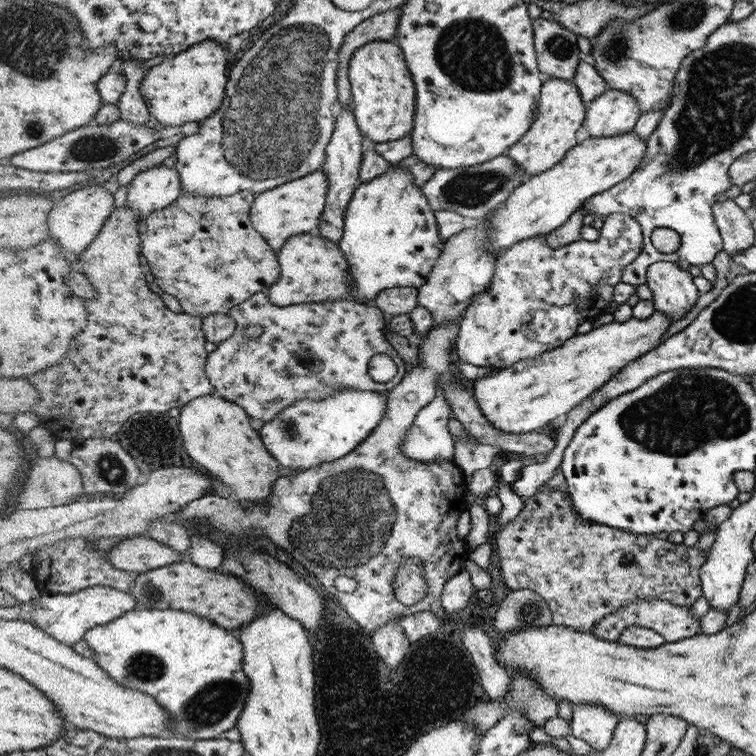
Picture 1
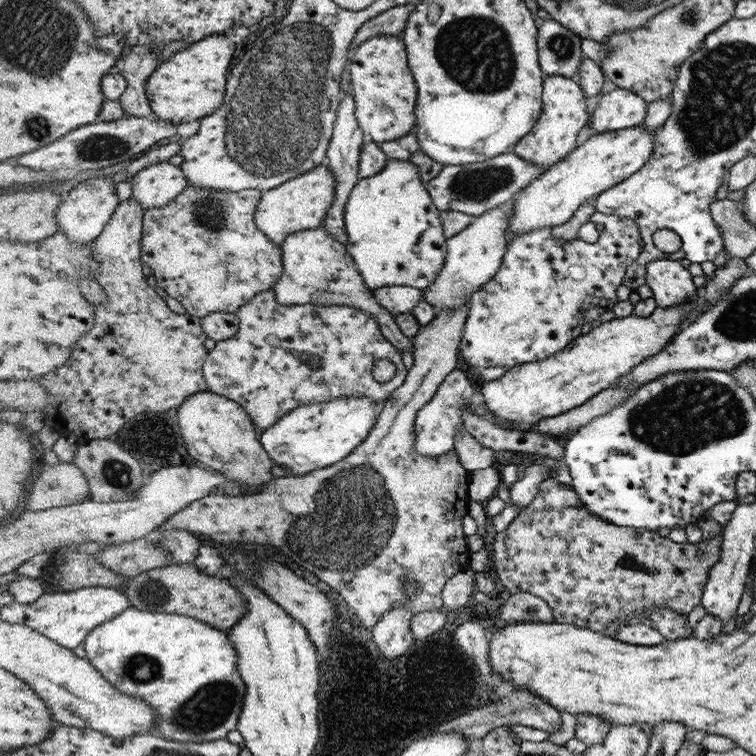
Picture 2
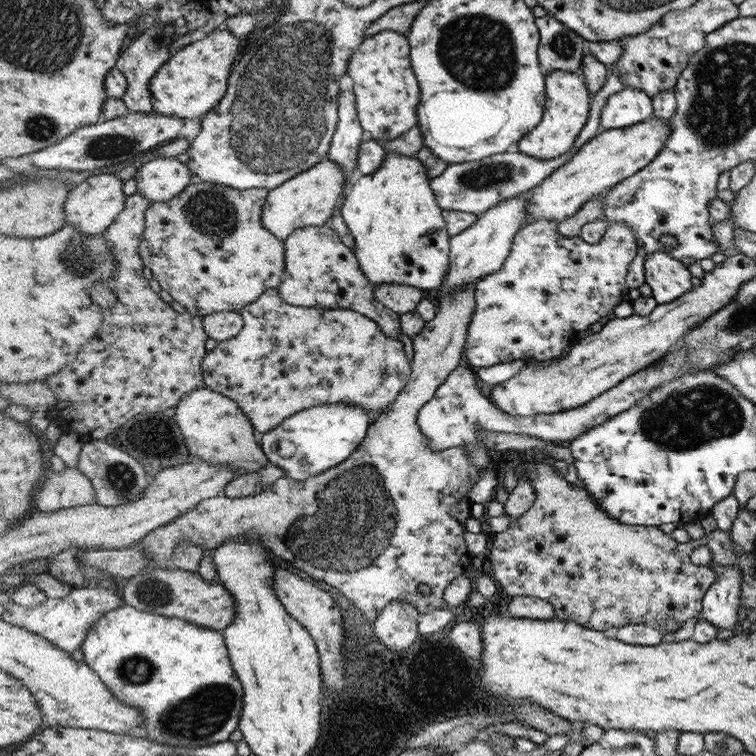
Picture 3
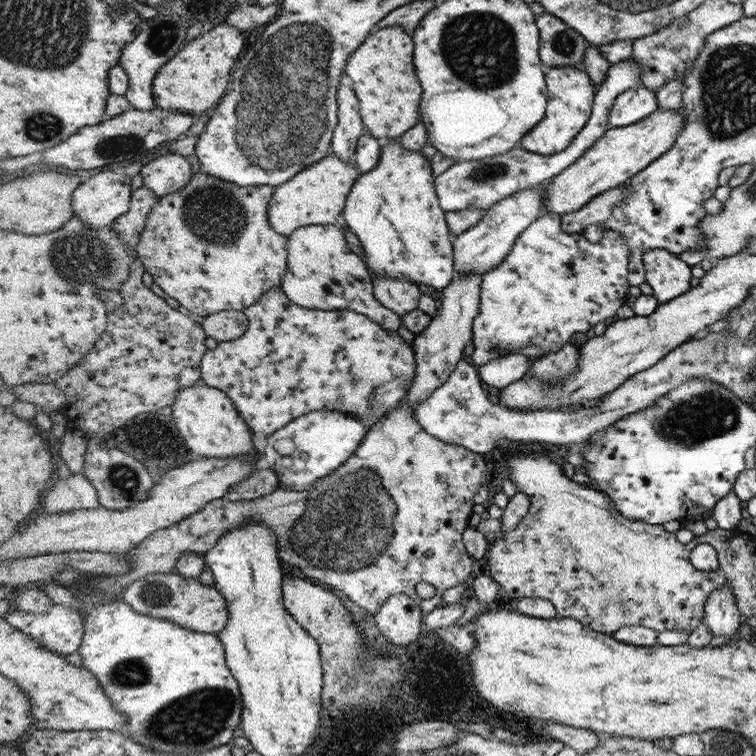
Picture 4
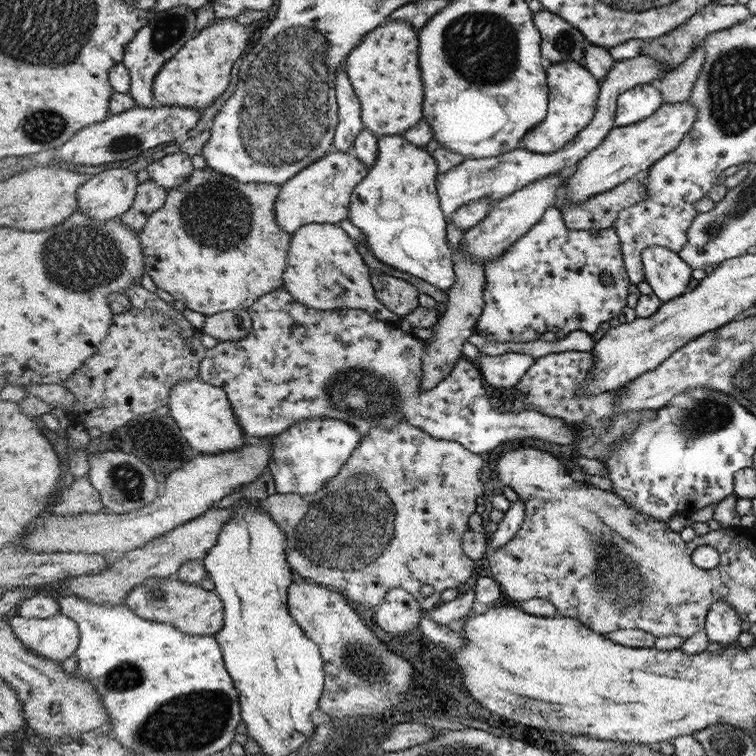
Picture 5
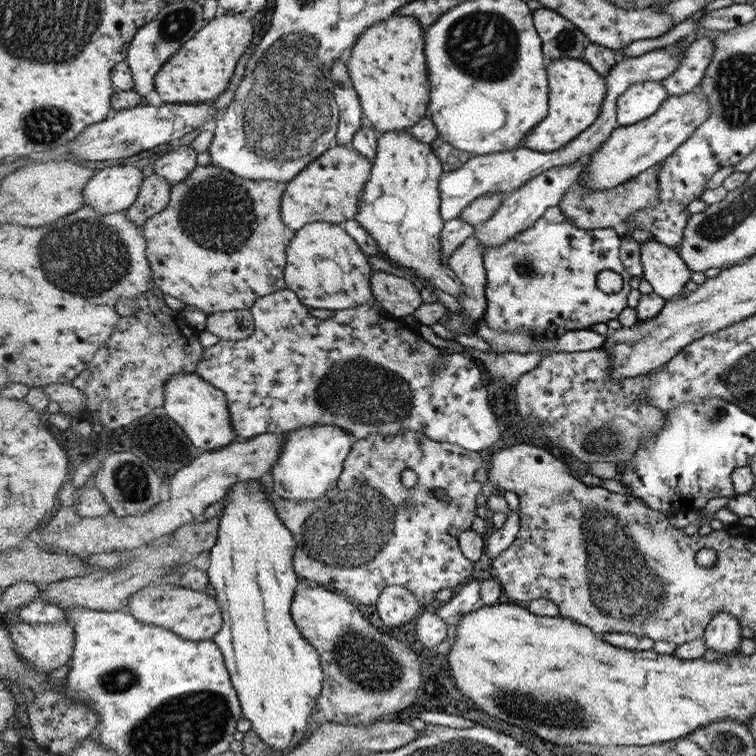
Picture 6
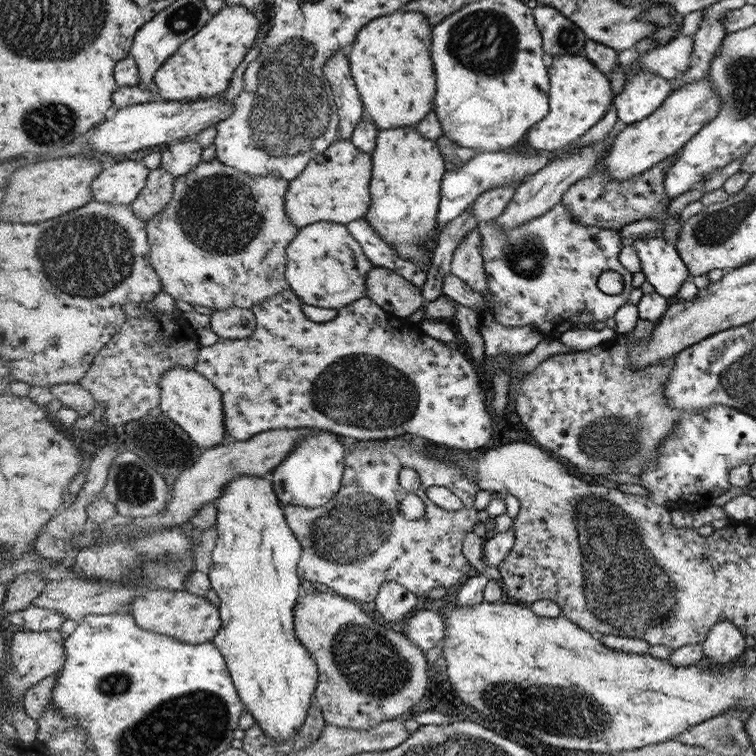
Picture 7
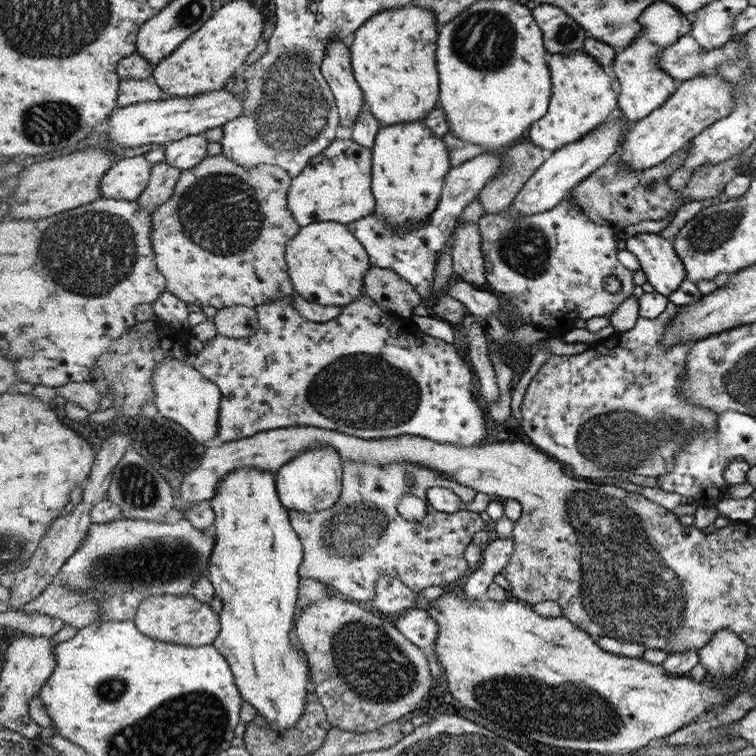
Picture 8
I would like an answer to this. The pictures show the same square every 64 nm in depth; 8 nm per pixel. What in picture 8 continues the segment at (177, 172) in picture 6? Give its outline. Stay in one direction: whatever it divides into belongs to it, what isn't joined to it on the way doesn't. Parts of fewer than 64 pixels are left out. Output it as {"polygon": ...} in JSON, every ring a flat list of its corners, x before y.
{"polygon":[[206,132,183,138,167,145,166,161,184,172,192,170,209,156,208,146,210,144,206,139]]}

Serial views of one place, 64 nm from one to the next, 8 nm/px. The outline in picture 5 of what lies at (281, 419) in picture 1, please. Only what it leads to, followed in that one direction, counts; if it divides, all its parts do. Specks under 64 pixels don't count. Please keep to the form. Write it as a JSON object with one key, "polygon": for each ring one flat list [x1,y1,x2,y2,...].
{"polygon":[[310,418,294,423,271,440,267,472,275,480,276,492,306,495,318,494,338,474,343,464,351,458,362,435,358,427,342,420]]}

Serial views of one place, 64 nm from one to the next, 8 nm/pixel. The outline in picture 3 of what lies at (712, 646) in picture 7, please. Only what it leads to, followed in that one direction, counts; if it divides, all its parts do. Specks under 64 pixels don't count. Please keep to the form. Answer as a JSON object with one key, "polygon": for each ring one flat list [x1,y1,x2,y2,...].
{"polygon":[[718,565,716,583,704,593,700,618,710,621,716,628,734,629,738,620,738,604,742,594,742,569,736,565]]}

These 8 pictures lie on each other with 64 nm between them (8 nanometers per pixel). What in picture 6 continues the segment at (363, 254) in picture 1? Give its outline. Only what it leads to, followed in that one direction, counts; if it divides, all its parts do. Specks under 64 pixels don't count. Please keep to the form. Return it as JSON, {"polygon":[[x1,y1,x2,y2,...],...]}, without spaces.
{"polygon":[[408,129,381,133,379,152,376,152,372,165,368,182,360,193,360,207,355,219,371,233,388,260,418,272,418,277,431,282,441,292,461,298,461,281,450,268,449,261,440,258,444,219,440,216,439,180,443,165,431,144,416,140]]}

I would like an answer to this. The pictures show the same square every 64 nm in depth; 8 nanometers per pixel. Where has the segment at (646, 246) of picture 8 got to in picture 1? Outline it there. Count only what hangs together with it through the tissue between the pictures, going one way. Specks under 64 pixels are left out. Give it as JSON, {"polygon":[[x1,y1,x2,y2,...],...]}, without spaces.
{"polygon":[[660,261,651,264,646,284,653,293,655,311,664,314,672,323,684,318,701,294,690,271,680,268,678,263]]}

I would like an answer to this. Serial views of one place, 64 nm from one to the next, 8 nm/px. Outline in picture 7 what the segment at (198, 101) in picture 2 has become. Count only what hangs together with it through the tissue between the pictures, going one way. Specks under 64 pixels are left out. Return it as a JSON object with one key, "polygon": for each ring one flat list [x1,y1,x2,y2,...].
{"polygon":[[226,6,215,14,208,26,182,45,160,68,155,83,165,100,200,100,224,95,236,66,244,60,258,34,258,19,244,6]]}

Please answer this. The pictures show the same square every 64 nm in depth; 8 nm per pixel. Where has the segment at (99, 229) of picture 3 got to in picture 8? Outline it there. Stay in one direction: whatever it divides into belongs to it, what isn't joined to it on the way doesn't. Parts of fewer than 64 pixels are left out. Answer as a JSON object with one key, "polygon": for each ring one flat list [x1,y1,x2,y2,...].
{"polygon":[[144,155,121,159,102,179,102,197,138,201,152,182,154,167]]}

